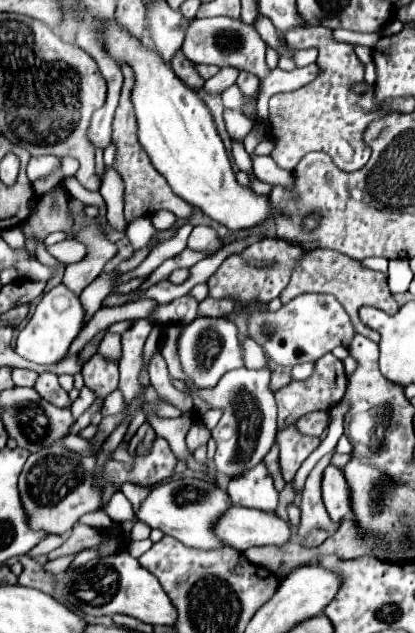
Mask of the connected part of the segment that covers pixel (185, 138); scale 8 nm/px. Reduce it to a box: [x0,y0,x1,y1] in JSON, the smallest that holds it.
[102,23,282,231]

